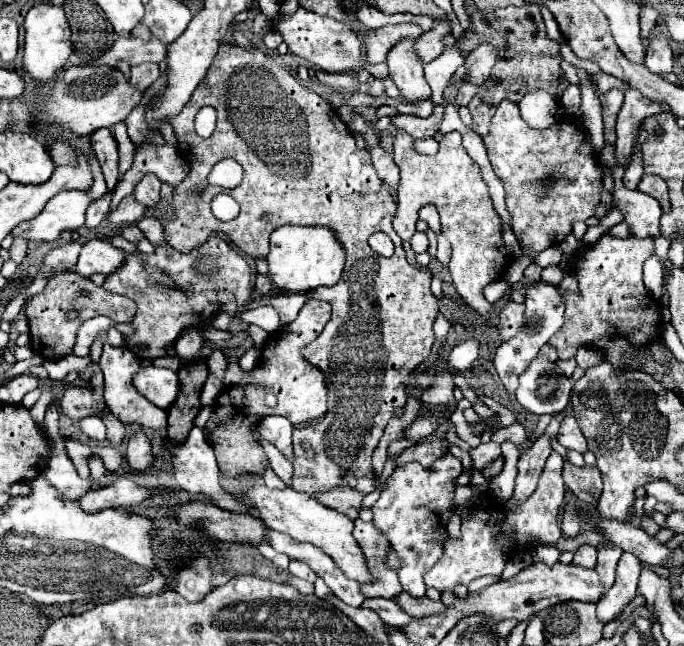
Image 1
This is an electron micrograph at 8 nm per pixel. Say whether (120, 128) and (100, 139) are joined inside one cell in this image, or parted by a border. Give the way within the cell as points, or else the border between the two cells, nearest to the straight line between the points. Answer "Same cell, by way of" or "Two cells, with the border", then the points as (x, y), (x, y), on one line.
Two cells, with the border (111, 129), (115, 137), (115, 140), (117, 141), (117, 147), (119, 152), (119, 180)

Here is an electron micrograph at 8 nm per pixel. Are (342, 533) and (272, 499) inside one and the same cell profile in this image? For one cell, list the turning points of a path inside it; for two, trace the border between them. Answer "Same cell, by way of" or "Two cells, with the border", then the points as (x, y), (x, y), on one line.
Same cell, by way of (332, 529)

